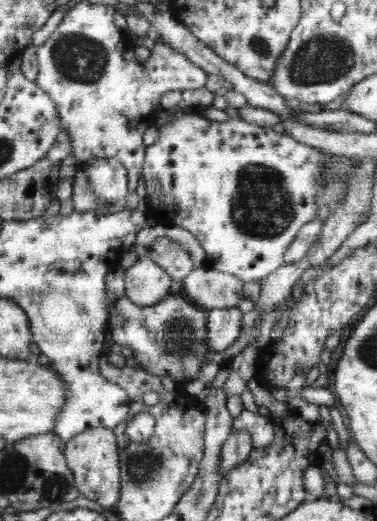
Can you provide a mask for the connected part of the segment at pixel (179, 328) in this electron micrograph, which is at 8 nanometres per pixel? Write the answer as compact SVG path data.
M169 294L159 303L151 306L140 306L133 303L125 295L115 301L108 321L109 329L116 343L116 349L131 347L132 356L137 358L140 363L136 366L137 368L161 377L167 373L178 386L183 386L198 378L204 357L209 352L215 352L208 347L208 341L206 341L207 316L207 309L195 305L188 299L183 298L181 294Z

